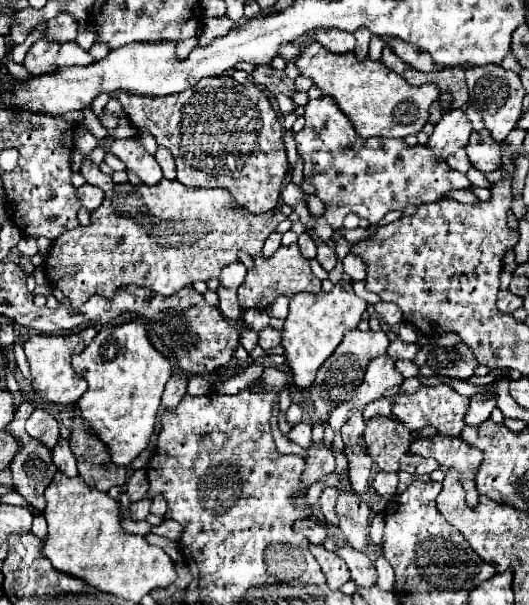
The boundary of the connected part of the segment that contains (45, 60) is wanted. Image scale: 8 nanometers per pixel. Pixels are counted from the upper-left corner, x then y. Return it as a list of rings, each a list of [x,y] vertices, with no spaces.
[[[39,40],[31,46],[31,50],[25,56],[25,68],[31,76],[57,72],[65,66],[75,64],[91,64],[93,56],[79,48],[77,42],[53,42],[53,40]]]

